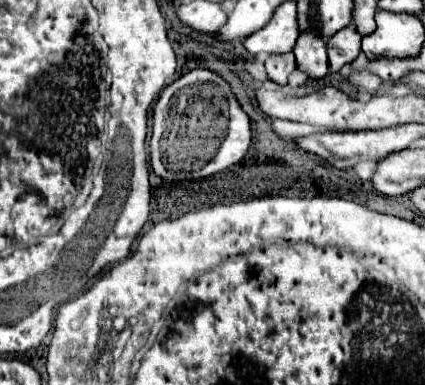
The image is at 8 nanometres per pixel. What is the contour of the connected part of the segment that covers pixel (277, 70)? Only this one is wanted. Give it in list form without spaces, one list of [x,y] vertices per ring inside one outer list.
[[[293,52],[269,56],[267,62],[265,62],[265,68],[267,68],[267,74],[269,74],[269,78],[271,78],[273,82],[277,82],[277,84],[287,84],[289,74],[297,68],[295,56],[293,56]]]

